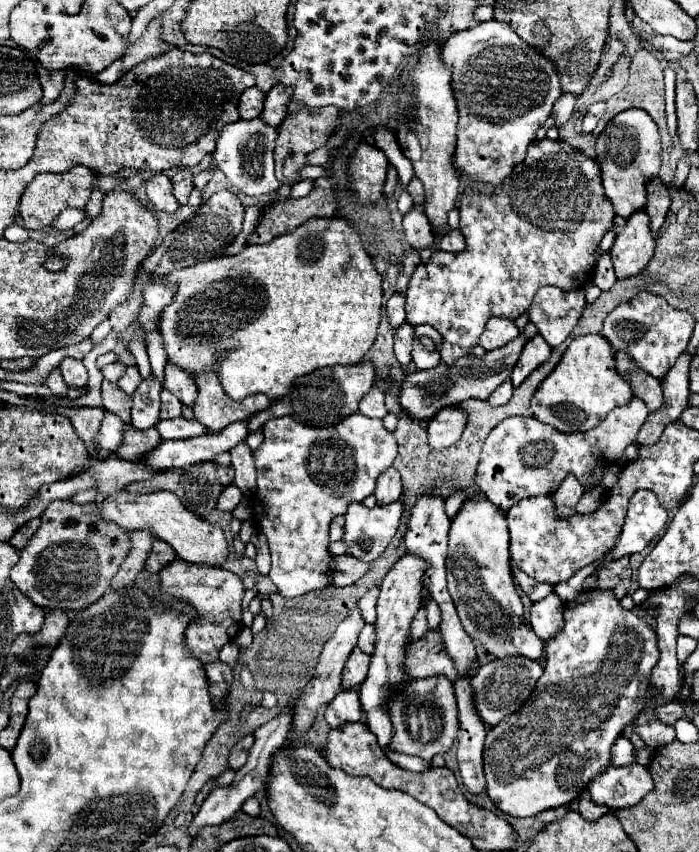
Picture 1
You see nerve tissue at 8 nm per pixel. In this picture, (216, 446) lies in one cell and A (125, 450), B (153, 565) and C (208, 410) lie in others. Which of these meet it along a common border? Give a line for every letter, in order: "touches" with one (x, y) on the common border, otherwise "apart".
A: touches (152, 450)
B: apart
C: touches (226, 425)

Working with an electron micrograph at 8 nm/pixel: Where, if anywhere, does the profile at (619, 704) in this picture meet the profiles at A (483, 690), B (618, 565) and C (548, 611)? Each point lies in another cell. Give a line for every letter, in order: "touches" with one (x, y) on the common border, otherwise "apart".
A: touches (522, 703)
B: touches (609, 591)
C: touches (563, 624)

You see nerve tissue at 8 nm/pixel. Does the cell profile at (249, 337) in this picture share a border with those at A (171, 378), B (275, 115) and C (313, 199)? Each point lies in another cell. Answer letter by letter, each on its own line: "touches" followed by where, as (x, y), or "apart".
A: touches (182, 368)
B: apart
C: touches (292, 231)

